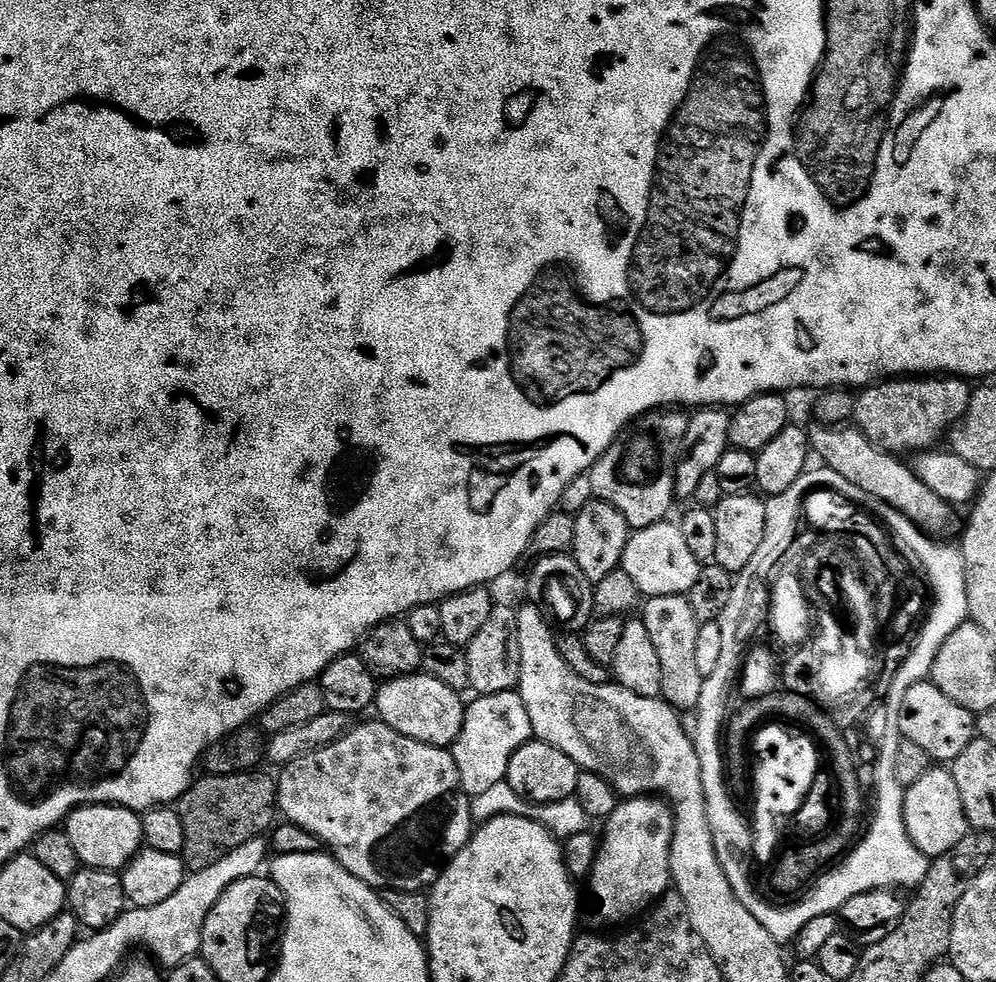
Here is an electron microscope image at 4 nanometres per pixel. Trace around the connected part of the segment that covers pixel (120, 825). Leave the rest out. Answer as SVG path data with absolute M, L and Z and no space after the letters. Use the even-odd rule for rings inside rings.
M85 804L76 808L62 825L74 853L85 868L120 872L145 847L141 813L118 804Z

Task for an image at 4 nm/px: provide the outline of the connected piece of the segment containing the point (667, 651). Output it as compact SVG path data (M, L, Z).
M687 595L650 596L643 601L642 619L650 639L654 641L654 650L662 666L662 690L660 696L667 704L681 713L691 713L700 704L705 676L698 671L694 659L694 649L698 643L698 630L701 620L694 614Z

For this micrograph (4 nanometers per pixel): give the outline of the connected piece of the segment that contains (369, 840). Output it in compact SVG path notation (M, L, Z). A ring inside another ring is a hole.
M373 718L369 724L360 724L357 728L356 725L349 727L348 733L342 738L338 738L338 742L334 742L317 752L306 754L297 760L292 760L289 764L283 765L281 772L284 773L278 776L276 798L283 819L289 824L302 826L302 830L317 836L321 845L336 857L336 861L347 872L354 874L354 878L366 882L377 890L393 888L394 890L406 890L407 892L424 892L431 889L437 878L444 873L444 867L468 845L468 839L474 831L472 801L466 795L464 789L460 787L458 766L454 762L451 751L438 746L430 746L426 742L418 742L414 738L406 738L402 734L398 734L398 730L386 726L376 718Z

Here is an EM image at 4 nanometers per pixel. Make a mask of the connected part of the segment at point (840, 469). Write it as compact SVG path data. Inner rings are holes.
M819 422L813 425L813 428L807 429L808 443L811 451L820 455L819 463L823 467L842 474L842 478L847 478L852 485L866 490L873 501L888 504L898 510L914 521L921 532L933 538L948 538L955 530L957 509L949 501L934 494L934 490L930 490L926 482L918 479L909 465L907 468L900 462L899 455L877 448L855 426L825 426Z

